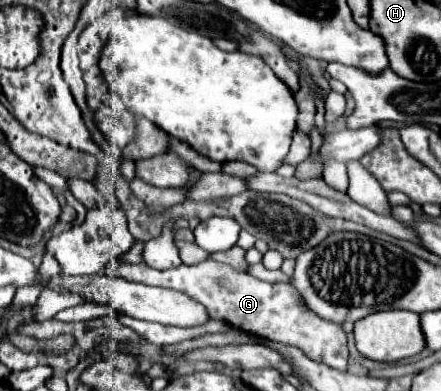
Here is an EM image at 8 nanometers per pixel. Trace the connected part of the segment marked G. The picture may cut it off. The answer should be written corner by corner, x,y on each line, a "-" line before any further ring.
113,260
107,266
107,274
121,276
133,282
143,282
149,286
161,286
161,288
185,292
193,300
201,302
207,308
211,318
219,318
229,326
257,338
267,338
281,344
297,346
303,354
307,354
317,364
331,366
339,372
347,370
349,354
347,354
345,332
341,330
339,324
327,322
311,310
303,310
299,306
299,294
291,288
291,284
261,282
249,276
247,272
235,272
231,266
215,260
205,260
195,266
181,264
179,268
173,268
173,270
155,270
145,264
135,266
135,264
119,264
117,260

